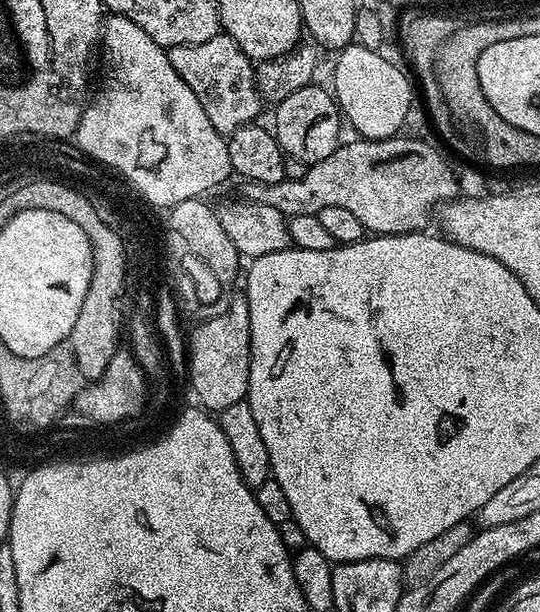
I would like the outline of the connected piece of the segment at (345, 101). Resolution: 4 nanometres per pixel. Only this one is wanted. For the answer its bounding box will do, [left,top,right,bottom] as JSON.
[331,44,415,140]

